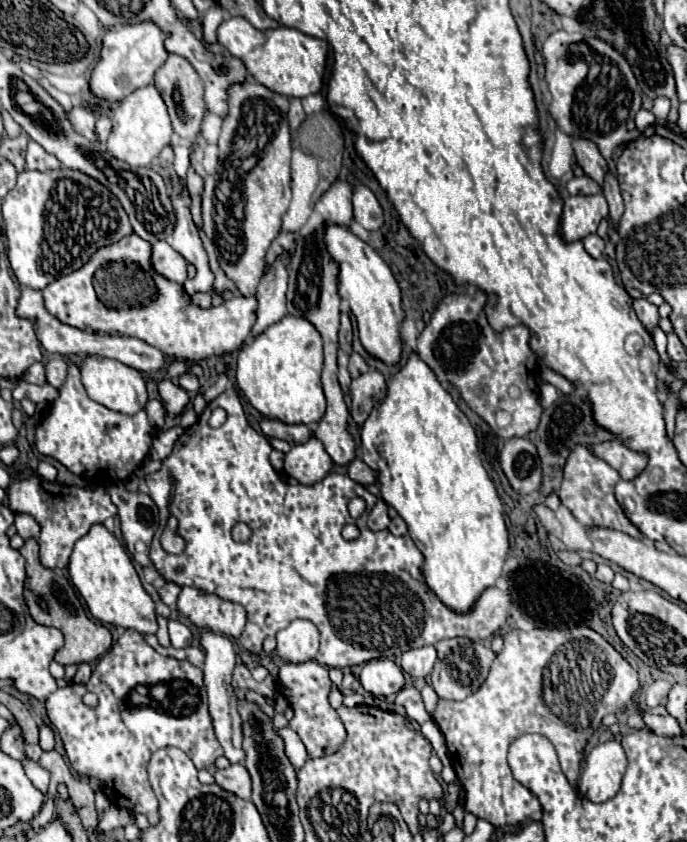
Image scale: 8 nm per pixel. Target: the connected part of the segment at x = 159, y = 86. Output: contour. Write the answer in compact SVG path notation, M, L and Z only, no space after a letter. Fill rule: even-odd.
M168 54L166 62L154 72L154 84L156 84L156 90L160 92L162 100L168 106L168 114L170 114L174 130L184 138L194 140L200 130L200 122L202 122L204 110L206 110L206 104L202 98L204 88L202 88L202 80L200 80L198 72L192 68L192 64L186 58L178 56L178 54Z

